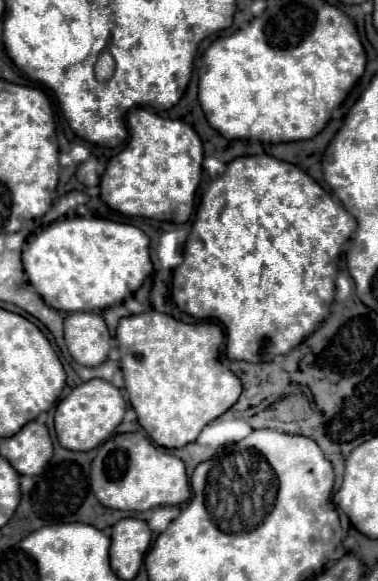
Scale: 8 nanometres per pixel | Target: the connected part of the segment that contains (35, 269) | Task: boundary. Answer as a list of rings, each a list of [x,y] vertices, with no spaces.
[[[76,216],[52,222],[32,242],[28,242],[22,250],[22,264],[28,282],[50,308],[60,312],[102,312],[114,304],[122,304],[126,296],[134,294],[153,272],[148,244],[148,236],[132,224]]]

